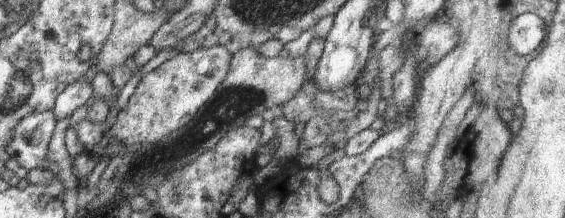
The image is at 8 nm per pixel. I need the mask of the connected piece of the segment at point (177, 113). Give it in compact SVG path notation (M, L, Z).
M224 46L182 52L145 74L126 106L119 111L117 120L110 128L110 136L126 146L156 143L162 137L188 125L225 80L232 56Z

